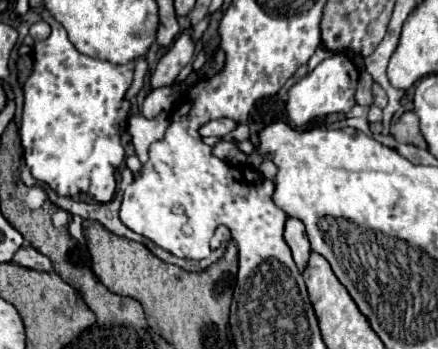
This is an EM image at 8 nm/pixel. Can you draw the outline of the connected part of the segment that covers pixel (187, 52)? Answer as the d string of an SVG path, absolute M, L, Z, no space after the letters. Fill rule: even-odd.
M191 30L181 32L181 36L173 42L173 46L167 50L167 54L159 60L153 76L151 76L151 84L149 84L149 92L161 86L171 86L179 72L185 68L185 64L191 62L193 58L193 50L195 50L195 42L191 40Z

